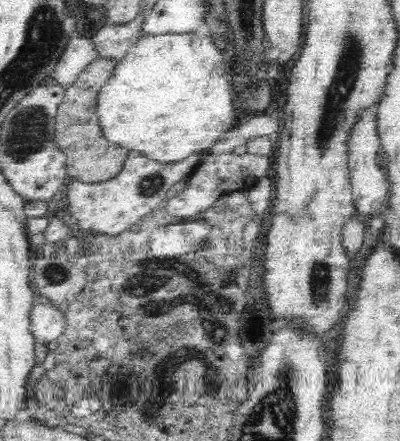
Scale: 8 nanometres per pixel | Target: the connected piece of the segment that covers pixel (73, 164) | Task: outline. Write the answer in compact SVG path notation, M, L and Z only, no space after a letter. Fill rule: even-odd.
M98 57L76 76L76 80L68 86L63 101L59 104L56 115L56 134L54 142L58 144L58 151L66 155L67 175L70 179L82 182L104 182L114 178L122 168L126 158L126 148L118 148L112 142L106 142L99 123L99 116L94 112L97 108L99 88L112 76L112 72L119 63L114 58Z

